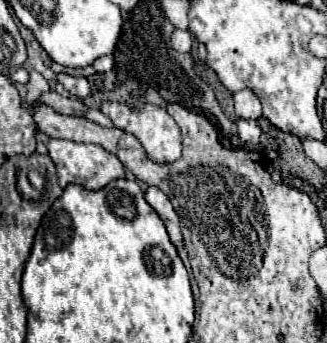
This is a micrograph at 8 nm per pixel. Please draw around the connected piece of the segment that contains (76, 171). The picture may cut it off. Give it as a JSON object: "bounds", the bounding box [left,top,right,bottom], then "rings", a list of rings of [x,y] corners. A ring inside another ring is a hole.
{"bounds":[46,139,124,189],"rings":[[[50,139],[46,143],[48,153],[56,165],[58,171],[58,183],[60,187],[66,187],[70,183],[78,183],[86,189],[102,189],[106,187],[110,181],[124,177],[124,165],[120,163],[120,159],[112,153],[108,153],[106,149],[102,149],[100,145],[92,145],[92,143],[76,143],[76,141],[66,141],[66,139]]]}

